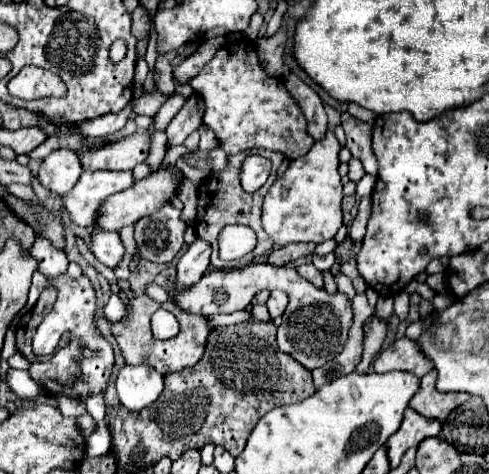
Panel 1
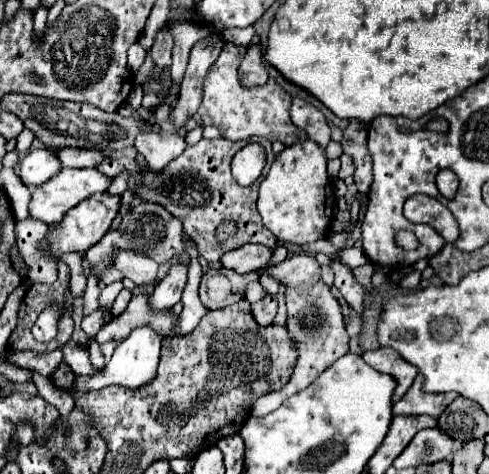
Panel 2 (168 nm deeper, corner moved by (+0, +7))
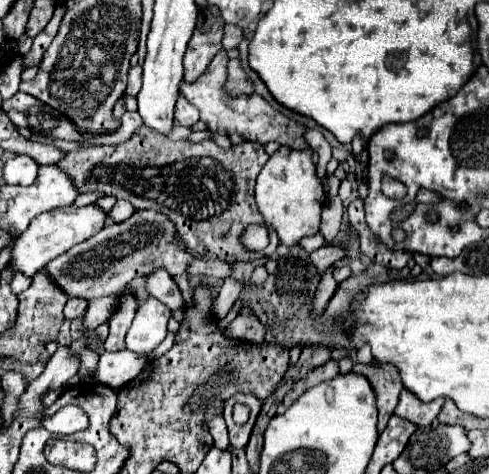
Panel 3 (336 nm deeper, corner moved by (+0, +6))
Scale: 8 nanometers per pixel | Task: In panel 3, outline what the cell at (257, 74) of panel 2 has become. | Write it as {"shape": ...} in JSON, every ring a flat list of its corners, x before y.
{"shape":[[230,60,228,62,228,80,226,80,226,92,230,96,238,94,254,94,254,84,244,72,240,60]]}

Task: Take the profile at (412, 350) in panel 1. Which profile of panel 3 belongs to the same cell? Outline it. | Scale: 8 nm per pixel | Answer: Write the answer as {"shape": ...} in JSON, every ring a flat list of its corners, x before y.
{"shape":[[356,362,354,372,364,374,374,392,376,392,376,404,378,404,378,430,382,432,390,420,390,416,394,414,394,408,398,404,398,396,402,392,402,380,398,374,398,368,390,366,390,364,360,364]]}

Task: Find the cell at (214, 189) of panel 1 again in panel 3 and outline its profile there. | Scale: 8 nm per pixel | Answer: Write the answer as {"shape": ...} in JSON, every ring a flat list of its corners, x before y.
{"shape":[[142,126,128,142,118,146,88,146,88,148,66,150,66,158,58,162,58,166,70,174,80,192,100,190,110,196,128,200,136,210,150,208,166,214,176,224,178,236,186,242,186,248,194,254,194,258,202,260,220,258,228,262,238,262,238,260,254,260,270,256,278,246,278,236,274,232,270,232,270,244,260,252,250,252,240,240,242,232,250,224,262,224,262,216,254,202,254,184,266,160,268,154,258,142,240,142,230,148,220,148,212,140,188,144,188,142,174,142,166,136,154,134,154,130,150,130,148,126]]}

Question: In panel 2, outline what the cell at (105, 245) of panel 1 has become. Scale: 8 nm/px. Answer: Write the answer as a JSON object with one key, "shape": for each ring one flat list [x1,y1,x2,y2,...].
{"shape":[[118,253,114,267,136,285,158,283,158,263,150,261,150,257,142,257,138,253]]}

